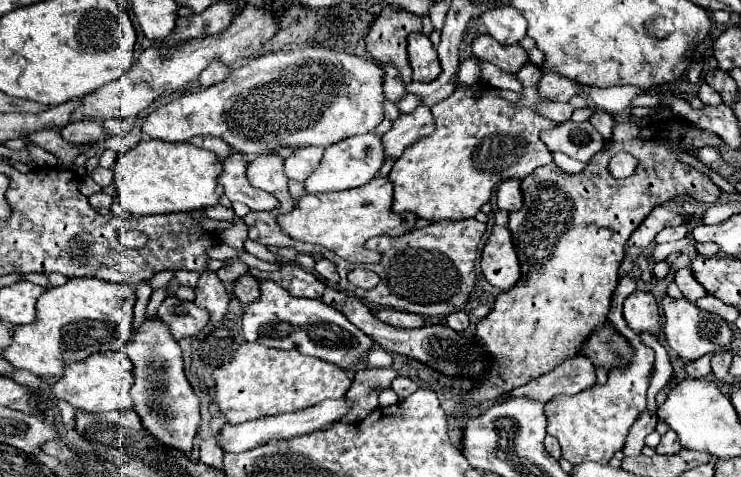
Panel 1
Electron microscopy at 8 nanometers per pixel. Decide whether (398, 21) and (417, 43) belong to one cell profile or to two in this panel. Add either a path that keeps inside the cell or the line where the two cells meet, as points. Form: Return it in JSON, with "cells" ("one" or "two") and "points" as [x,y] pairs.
{"cells":"two","points":[[412,82],[412,70],[410,67],[410,62],[407,54],[406,39],[408,38],[408,35],[410,35],[410,33],[422,32]]}

